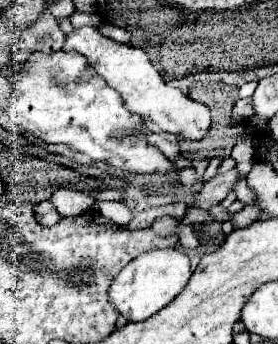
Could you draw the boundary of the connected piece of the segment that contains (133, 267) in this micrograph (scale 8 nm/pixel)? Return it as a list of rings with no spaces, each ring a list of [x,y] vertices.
[[[155,249],[129,261],[111,285],[111,303],[129,321],[143,321],[173,301],[191,277],[191,263],[181,249]]]

